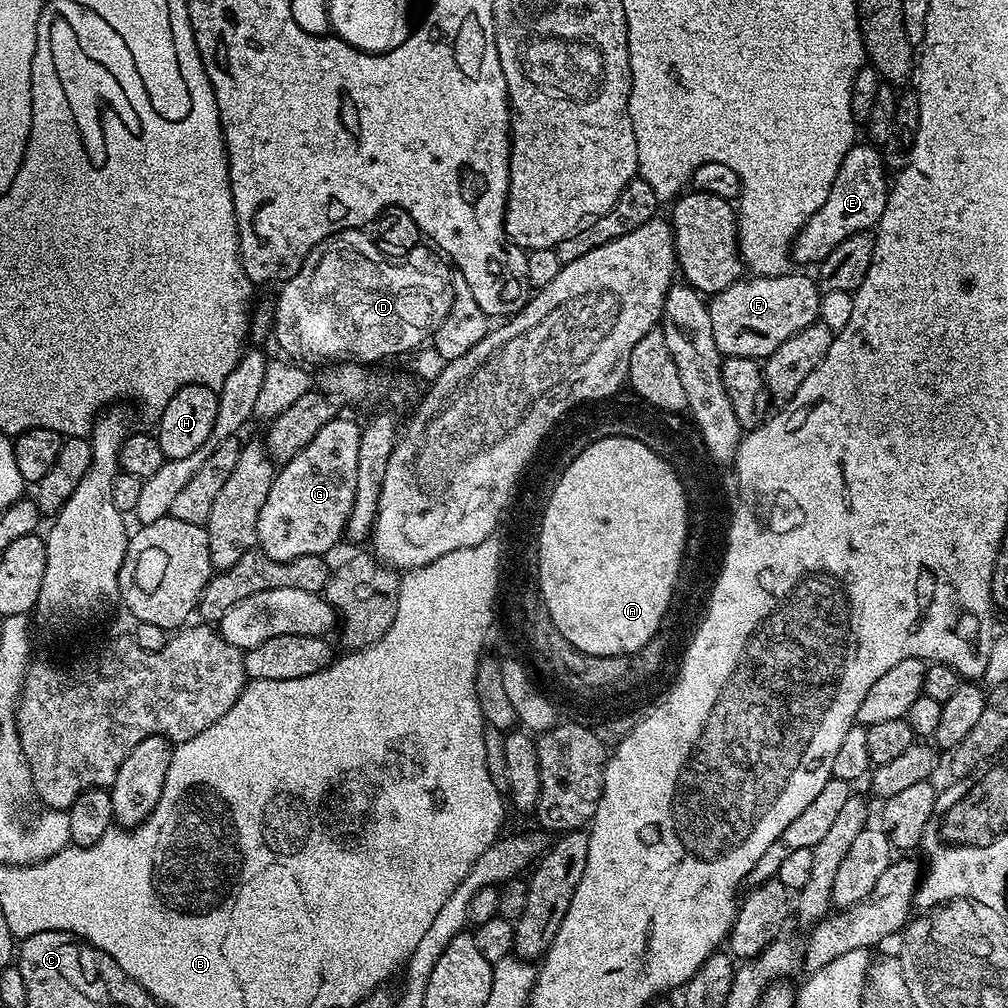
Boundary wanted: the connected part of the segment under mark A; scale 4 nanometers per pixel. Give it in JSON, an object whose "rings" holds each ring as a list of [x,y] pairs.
{"rings":[[[606,436],[601,439],[598,445],[589,446],[588,452],[583,452],[580,460],[575,460],[572,468],[566,468],[566,474],[563,478],[558,478],[558,486],[555,494],[550,494],[550,507],[547,518],[542,518],[542,594],[546,594],[550,606],[550,618],[556,619],[556,624],[564,628],[564,637],[566,642],[580,644],[581,650],[588,652],[629,652],[640,648],[648,636],[652,636],[652,628],[656,628],[656,620],[660,620],[660,612],[664,612],[664,600],[668,600],[668,588],[672,588],[672,576],[676,576],[676,560],[680,560],[680,539],[682,538],[683,519],[680,515],[680,503],[678,502],[678,485],[670,478],[668,468],[662,467],[654,450],[648,445],[635,440],[632,437]]]}

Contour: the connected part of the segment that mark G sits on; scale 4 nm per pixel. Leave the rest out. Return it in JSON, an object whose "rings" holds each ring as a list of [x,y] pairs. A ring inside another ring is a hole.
{"rings":[[[337,418],[326,422],[318,434],[314,434],[314,442],[310,442],[292,459],[273,475],[270,494],[266,494],[266,502],[262,502],[262,510],[258,514],[258,534],[256,542],[259,551],[275,560],[293,560],[306,554],[324,556],[344,536],[344,527],[350,516],[350,506],[354,504],[354,485],[358,479],[358,442],[360,441],[359,423]]]}

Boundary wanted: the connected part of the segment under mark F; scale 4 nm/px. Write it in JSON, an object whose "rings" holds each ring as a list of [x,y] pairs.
{"rings":[[[795,270],[782,276],[753,275],[735,280],[707,301],[714,342],[725,357],[745,356],[754,361],[767,358],[786,338],[821,319],[820,296],[819,283]]]}

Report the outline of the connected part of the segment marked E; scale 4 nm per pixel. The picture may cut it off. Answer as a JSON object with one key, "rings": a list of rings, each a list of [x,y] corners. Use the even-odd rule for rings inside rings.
{"rings":[[[857,142],[842,158],[842,166],[838,166],[838,178],[834,178],[834,186],[830,186],[830,194],[826,194],[826,202],[809,220],[800,227],[796,241],[792,244],[791,259],[800,264],[819,265],[838,246],[838,242],[846,242],[850,234],[858,234],[875,229],[882,218],[882,210],[886,210],[886,202],[890,191],[890,176],[884,167],[884,153],[871,142]]]}

